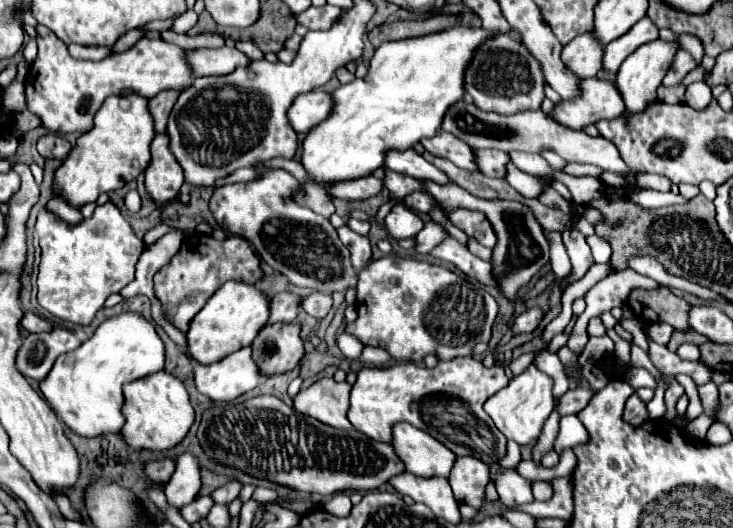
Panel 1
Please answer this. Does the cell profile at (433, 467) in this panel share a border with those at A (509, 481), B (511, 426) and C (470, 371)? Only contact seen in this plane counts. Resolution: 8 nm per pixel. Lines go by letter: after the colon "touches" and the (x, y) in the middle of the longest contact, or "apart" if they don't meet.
A: apart
B: apart
C: touches (423, 431)

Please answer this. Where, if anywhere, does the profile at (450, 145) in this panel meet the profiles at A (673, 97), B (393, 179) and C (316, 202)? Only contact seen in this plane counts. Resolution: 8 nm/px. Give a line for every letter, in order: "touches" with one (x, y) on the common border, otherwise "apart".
A: apart
B: apart
C: touches (429, 137)

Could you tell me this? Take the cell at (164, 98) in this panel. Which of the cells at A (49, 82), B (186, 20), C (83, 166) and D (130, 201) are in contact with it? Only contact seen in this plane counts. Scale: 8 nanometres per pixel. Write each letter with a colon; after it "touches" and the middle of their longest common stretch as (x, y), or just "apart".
A: touches (165, 89)
B: apart
C: touches (152, 116)
D: apart

